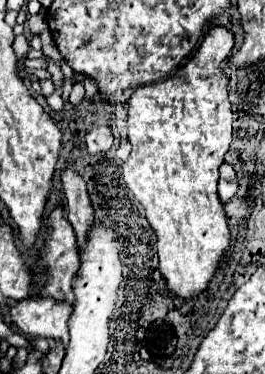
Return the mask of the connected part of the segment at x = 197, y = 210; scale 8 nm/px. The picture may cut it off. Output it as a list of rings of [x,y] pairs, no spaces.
[[[214,25],[202,39],[198,51],[188,59],[172,79],[136,87],[128,99],[128,141],[132,145],[128,161],[122,165],[122,175],[128,189],[144,205],[146,217],[158,235],[160,271],[166,277],[168,289],[178,297],[190,299],[204,291],[218,267],[218,259],[230,245],[228,221],[218,201],[218,167],[232,143],[232,109],[228,101],[228,79],[222,73],[222,61],[234,47],[232,33]]]

